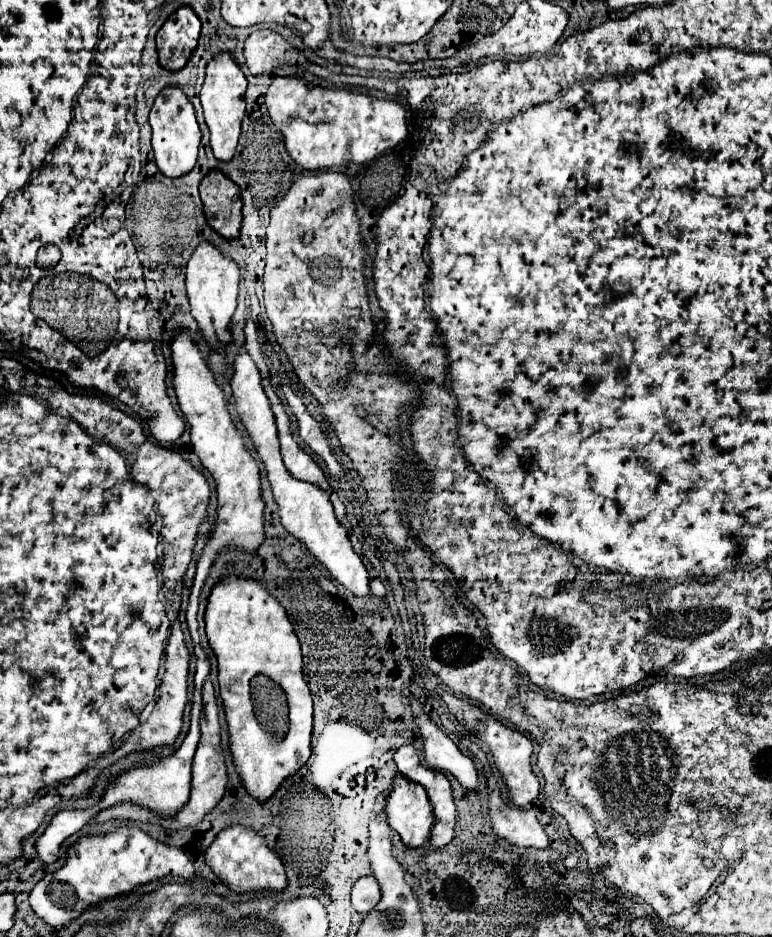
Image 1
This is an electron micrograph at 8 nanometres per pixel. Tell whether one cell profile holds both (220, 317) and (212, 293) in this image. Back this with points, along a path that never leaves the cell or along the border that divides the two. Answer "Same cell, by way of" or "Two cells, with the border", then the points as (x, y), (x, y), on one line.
Same cell, by way of (216, 305)

